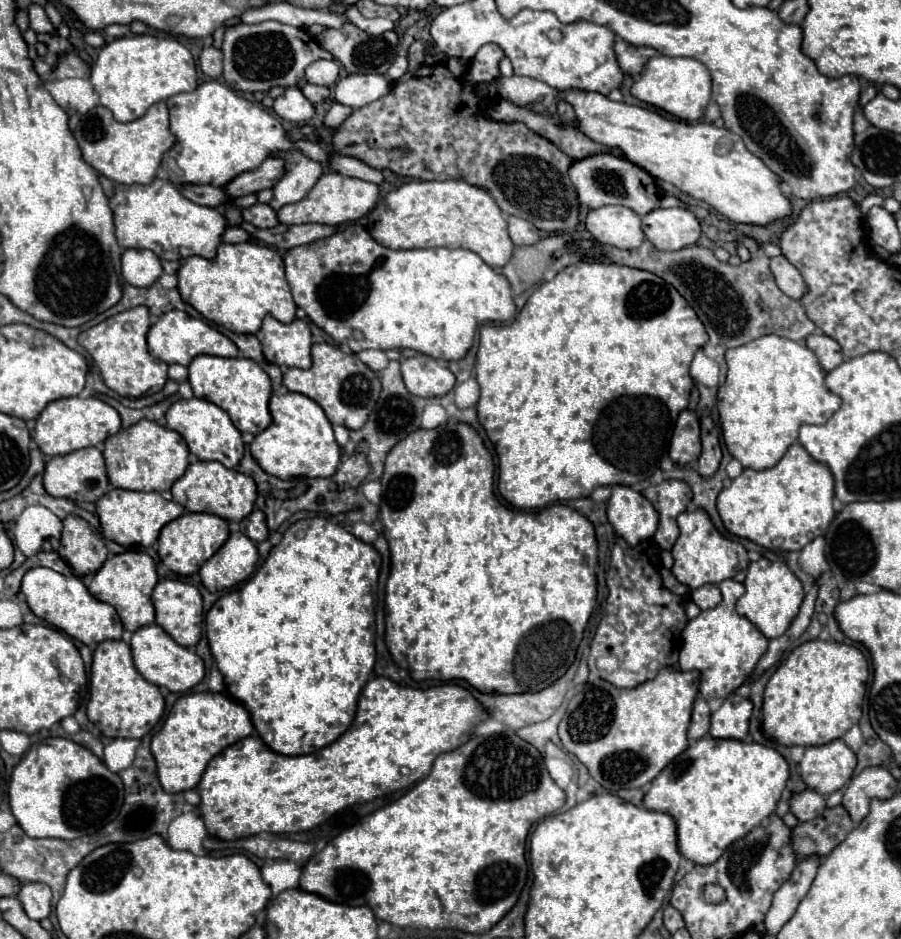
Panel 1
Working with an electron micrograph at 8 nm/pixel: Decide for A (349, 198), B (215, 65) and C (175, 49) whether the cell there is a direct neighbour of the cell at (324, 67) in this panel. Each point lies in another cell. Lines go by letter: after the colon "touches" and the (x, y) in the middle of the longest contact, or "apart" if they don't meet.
A: apart
B: apart
C: apart

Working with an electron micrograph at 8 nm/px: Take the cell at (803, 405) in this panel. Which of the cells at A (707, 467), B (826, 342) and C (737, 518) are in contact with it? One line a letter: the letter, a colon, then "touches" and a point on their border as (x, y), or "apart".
A: touches (721, 438)
B: touches (815, 356)
C: touches (774, 464)

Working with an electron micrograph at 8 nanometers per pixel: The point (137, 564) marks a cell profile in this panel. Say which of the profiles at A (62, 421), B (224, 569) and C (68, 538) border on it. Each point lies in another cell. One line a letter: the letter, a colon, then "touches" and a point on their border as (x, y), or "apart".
A: apart
B: apart
C: touches (101, 565)

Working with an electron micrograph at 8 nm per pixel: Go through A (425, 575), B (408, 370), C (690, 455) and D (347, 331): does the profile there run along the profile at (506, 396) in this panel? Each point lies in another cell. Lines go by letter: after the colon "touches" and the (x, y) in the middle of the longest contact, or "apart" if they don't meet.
A: touches (533, 509)
B: apart
C: touches (672, 430)
D: touches (489, 322)

